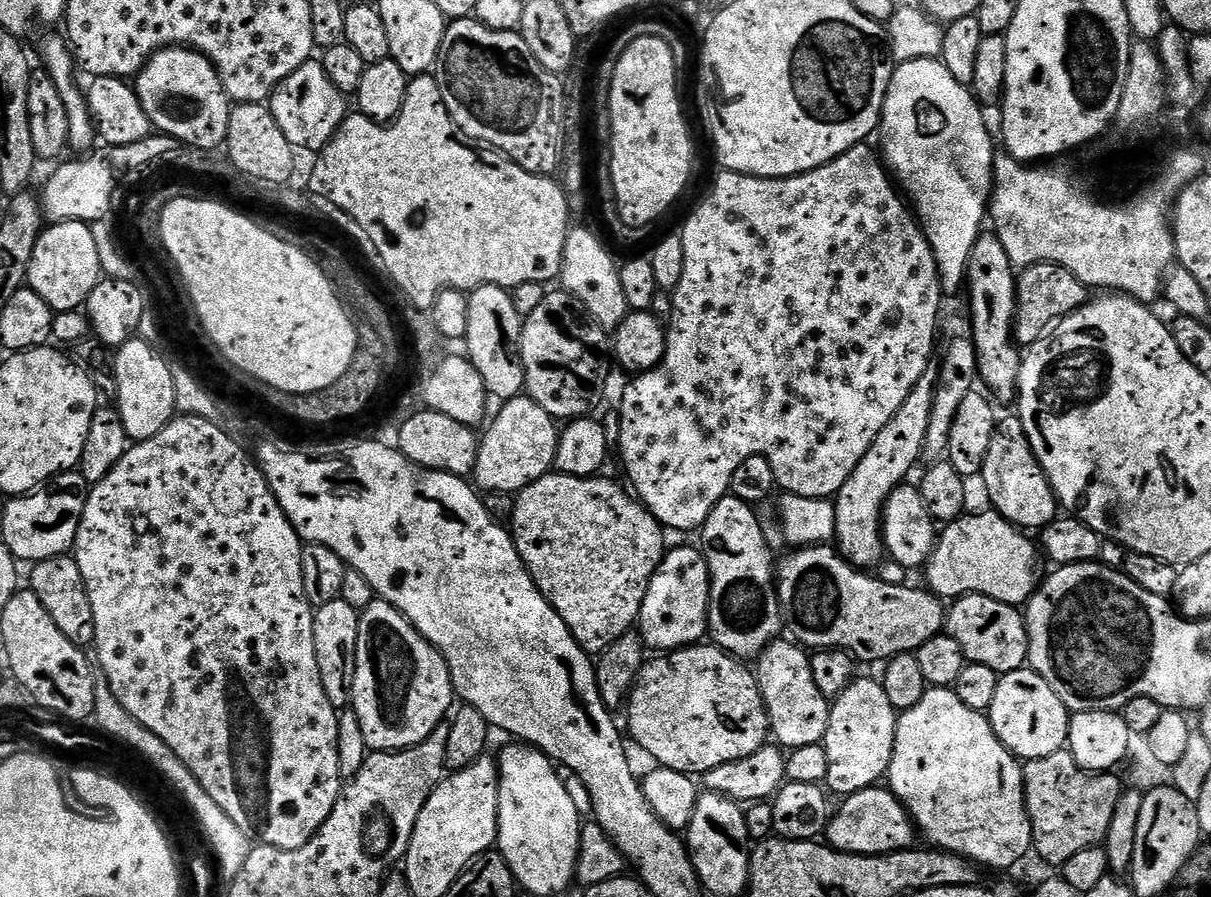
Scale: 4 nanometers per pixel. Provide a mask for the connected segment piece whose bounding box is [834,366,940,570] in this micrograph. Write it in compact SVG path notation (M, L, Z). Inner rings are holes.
M930 366L922 374L922 378L918 378L918 382L914 386L914 390L910 390L906 402L902 402L902 406L898 406L898 414L894 414L894 418L890 418L890 422L886 422L886 426L882 426L882 434L878 434L878 438L874 438L874 446L870 446L870 450L866 450L866 458L862 458L862 462L858 462L854 474L850 474L850 478L844 483L842 490L837 492L834 497L836 508L834 544L840 555L855 568L872 570L885 559L886 549L882 535L884 503L899 484L905 483L909 479L908 471L916 463L921 463L926 442L926 429L930 427L930 410L934 410L934 390L939 377L939 367Z

